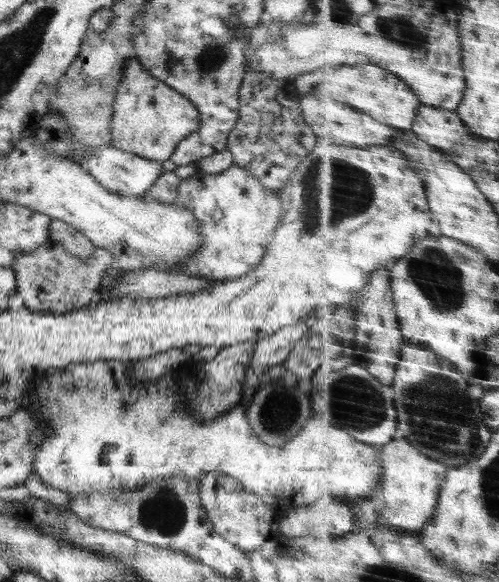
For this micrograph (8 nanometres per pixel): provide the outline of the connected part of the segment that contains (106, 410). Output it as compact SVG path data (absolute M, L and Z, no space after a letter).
M96 360L53 369L32 382L21 406L32 410L43 423L43 440L35 445L32 460L33 471L42 483L71 495L98 492L117 497L161 477L181 476L189 480L216 472L234 478L279 513L323 498L347 502L366 499L379 487L383 474L379 448L352 437L347 430L334 425L332 419L326 423L310 417L282 446L266 445L251 432L242 404L209 421L197 421L184 415L178 405L178 393L168 377L140 384L130 378L130 370L130 360L119 363Z

